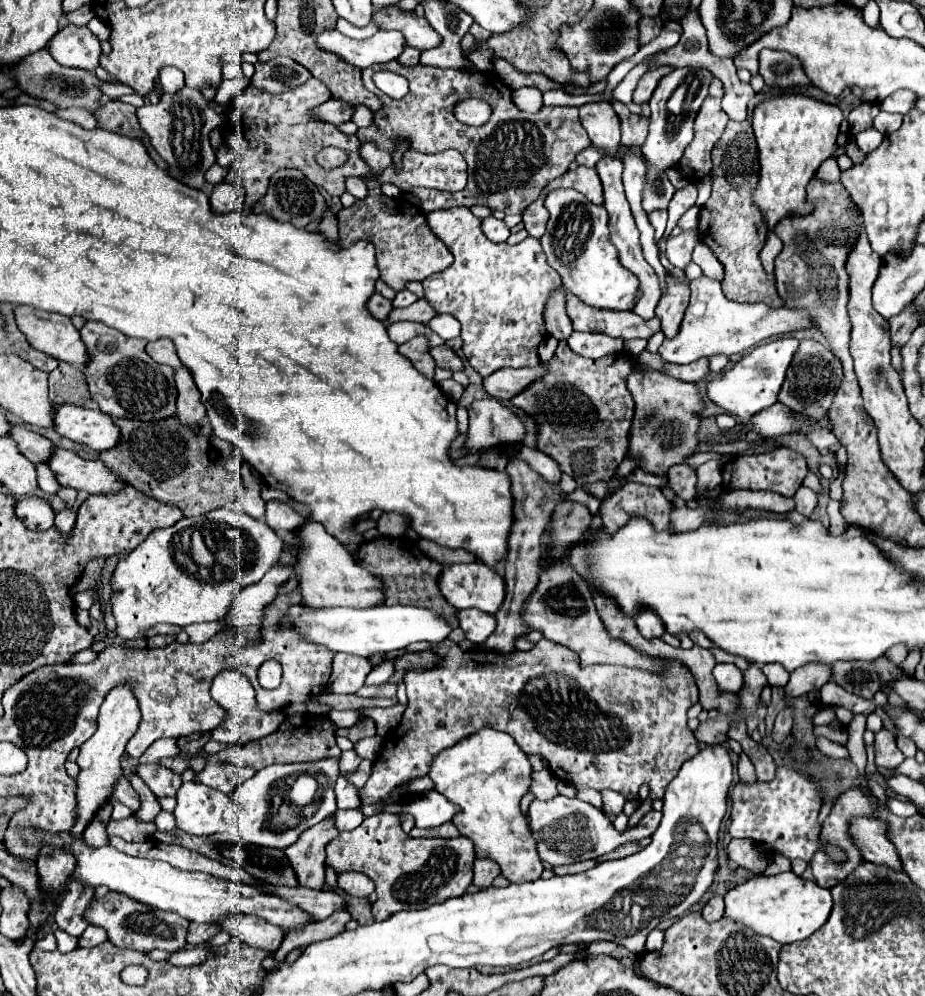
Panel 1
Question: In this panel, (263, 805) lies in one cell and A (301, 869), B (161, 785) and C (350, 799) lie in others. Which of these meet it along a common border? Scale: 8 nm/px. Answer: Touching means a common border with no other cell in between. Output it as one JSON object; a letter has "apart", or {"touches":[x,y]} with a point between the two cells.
{"A":{"touches":[305,830]},"B":"apart","C":{"touches":[334,792]}}

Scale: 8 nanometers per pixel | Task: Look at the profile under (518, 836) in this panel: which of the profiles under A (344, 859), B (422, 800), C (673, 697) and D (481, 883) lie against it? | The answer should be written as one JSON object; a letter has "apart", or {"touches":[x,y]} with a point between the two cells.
{"A":{"touches":[472,844]},"B":{"touches":[447,800]},"C":{"touches":[473,734]},"D":{"touches":[490,860]}}

